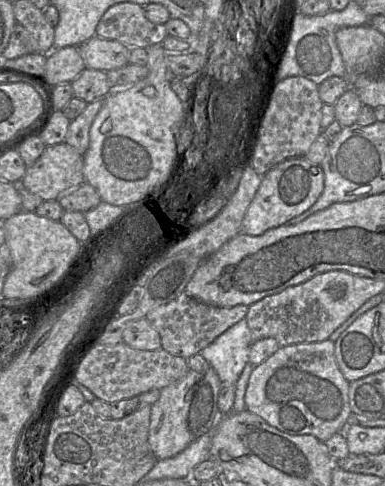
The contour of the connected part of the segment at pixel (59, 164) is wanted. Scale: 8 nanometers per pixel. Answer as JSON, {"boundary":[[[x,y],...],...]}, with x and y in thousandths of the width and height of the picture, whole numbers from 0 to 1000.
{"boundary":[[[164,292],[122,298],[106,321],[73,342],[55,377],[114,414],[151,412],[177,391],[221,374],[216,317]]]}

